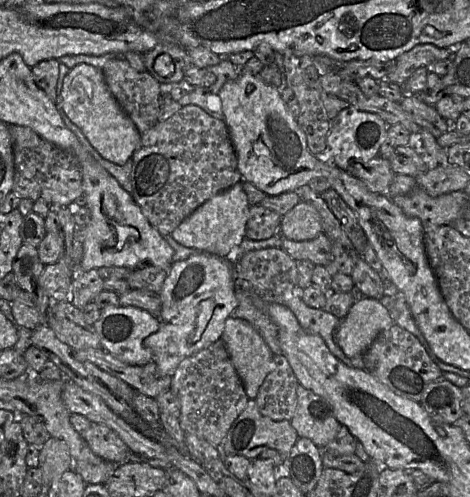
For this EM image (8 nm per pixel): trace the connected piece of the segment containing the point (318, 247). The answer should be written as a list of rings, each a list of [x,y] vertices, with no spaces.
[[[325,234],[306,241],[294,241],[282,236],[281,248],[294,260],[310,261],[314,265],[327,266],[332,258],[332,243]]]

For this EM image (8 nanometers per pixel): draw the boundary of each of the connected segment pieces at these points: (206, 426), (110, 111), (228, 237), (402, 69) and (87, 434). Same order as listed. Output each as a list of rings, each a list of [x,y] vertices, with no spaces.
[[[222,338],[180,362],[172,376],[171,390],[181,405],[180,425],[185,433],[194,434],[216,447],[221,447],[229,428],[249,400]]]
[[[89,64],[71,68],[63,81],[61,99],[66,116],[81,129],[98,153],[114,164],[125,165],[133,156],[142,134],[110,92],[101,69]]]
[[[239,182],[230,189],[211,197],[198,207],[170,236],[183,246],[231,259],[241,242],[246,238],[250,207],[243,185]]]
[[[432,44],[417,45],[396,59],[394,69],[388,75],[387,81],[403,88],[417,69],[426,67],[430,71],[433,63],[450,58],[451,54],[451,48],[440,48]]]
[[[92,423],[83,433],[83,439],[98,457],[114,464],[127,459],[127,446],[109,427]]]

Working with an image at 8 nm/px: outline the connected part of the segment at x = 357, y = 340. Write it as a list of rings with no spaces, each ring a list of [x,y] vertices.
[[[357,297],[347,316],[341,320],[335,338],[339,347],[349,358],[363,356],[376,338],[393,324],[389,311],[379,301]]]

